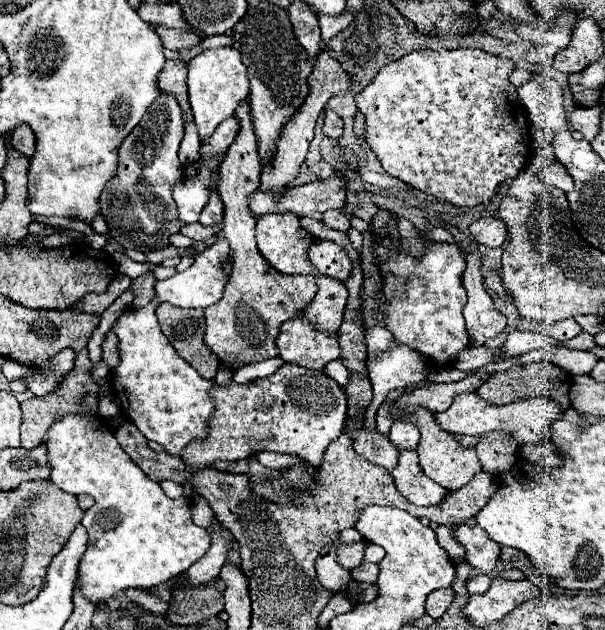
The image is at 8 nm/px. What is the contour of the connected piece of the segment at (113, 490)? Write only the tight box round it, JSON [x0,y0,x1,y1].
[43,416,211,604]

